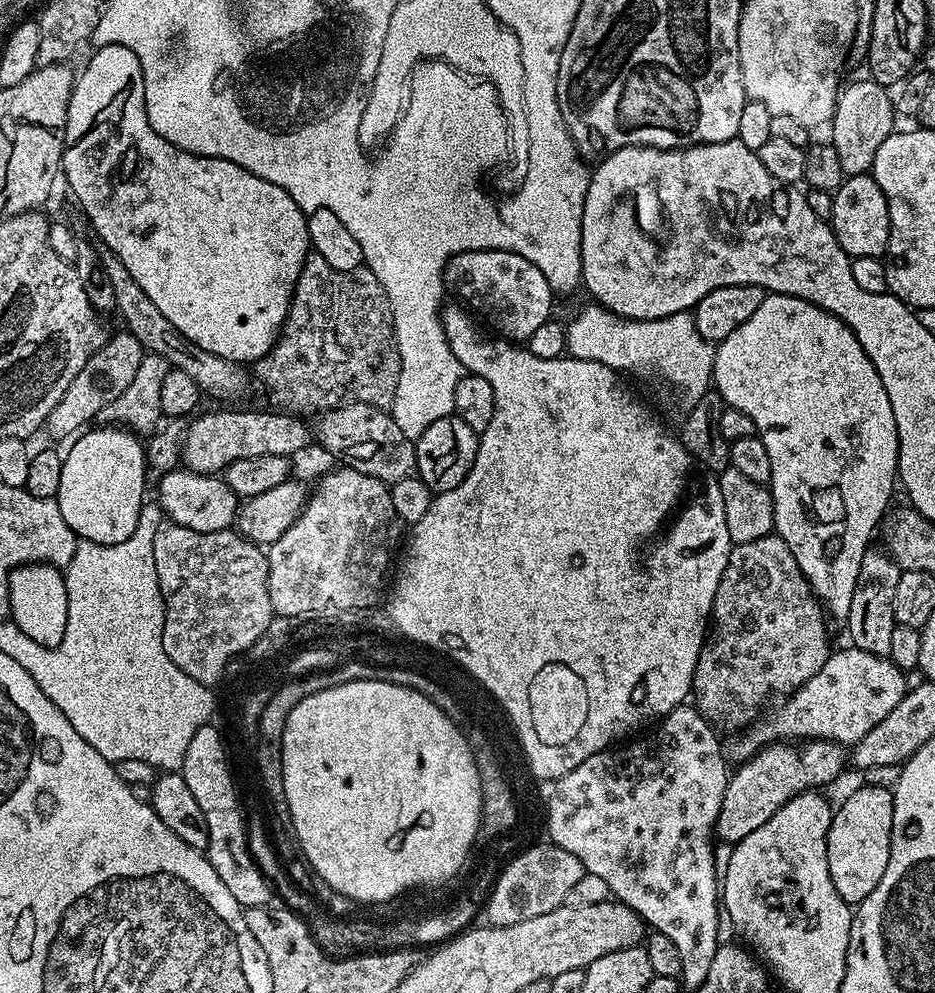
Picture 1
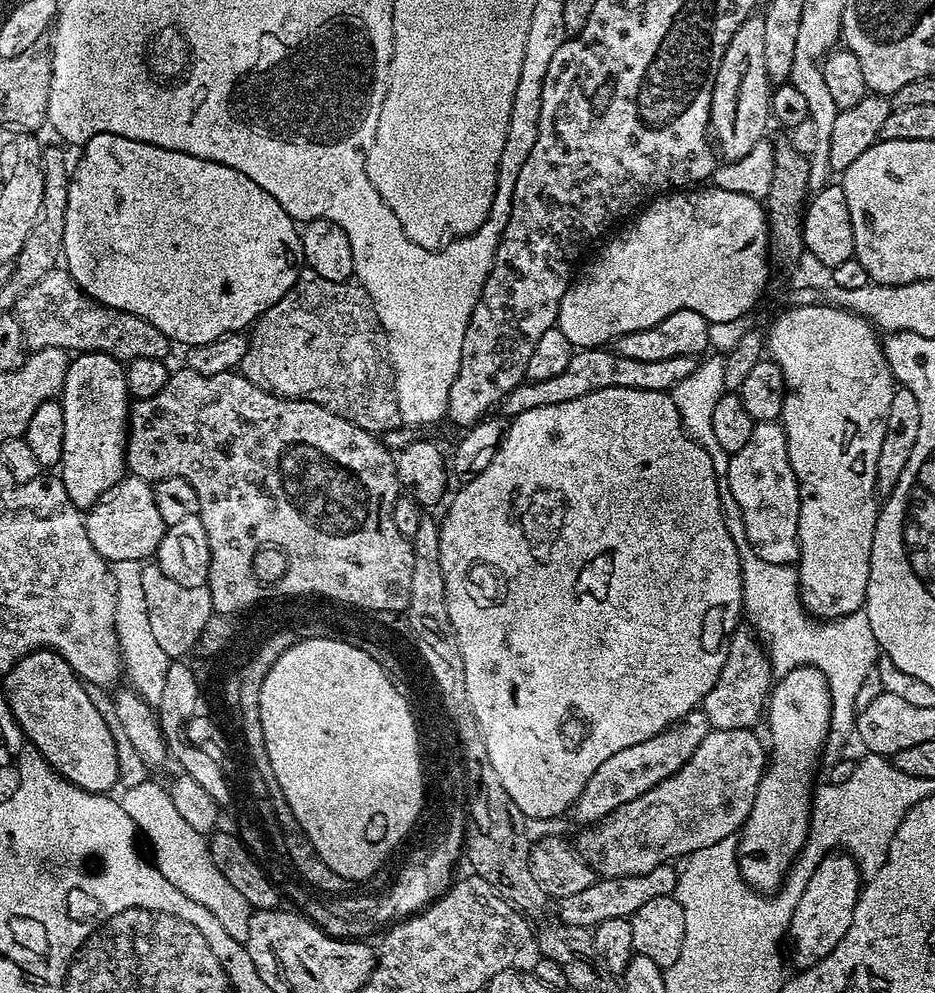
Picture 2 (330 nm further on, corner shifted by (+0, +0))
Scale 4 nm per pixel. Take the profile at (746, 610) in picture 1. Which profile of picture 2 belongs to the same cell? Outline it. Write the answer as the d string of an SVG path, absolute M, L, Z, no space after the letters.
M743 630L733 632L732 641L728 643L726 666L722 666L722 674L718 678L718 682L714 682L710 694L706 694L704 699L702 711L706 714L712 728L718 730L755 729L756 723L759 720L761 723L762 717L765 715L768 698L774 687L772 663L768 661L768 654L764 651L761 641L751 631L748 632L743 632Z

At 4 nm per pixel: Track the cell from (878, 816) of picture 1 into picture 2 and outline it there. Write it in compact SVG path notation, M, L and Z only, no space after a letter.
M847 851L830 852L818 862L814 874L810 874L810 882L806 882L806 890L802 890L802 898L798 898L794 906L786 929L786 940L789 945L792 943L792 960L797 969L813 968L842 942L846 930L850 930L861 887L860 868Z

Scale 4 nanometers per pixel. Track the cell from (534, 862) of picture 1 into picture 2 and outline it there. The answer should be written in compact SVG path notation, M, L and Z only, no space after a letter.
M751 728L709 730L682 770L658 782L658 786L646 790L646 794L618 806L618 810L604 819L585 827L584 833L574 840L574 847L580 857L601 877L633 876L646 874L654 870L654 866L672 864L679 856L687 858L698 850L706 850L706 846L714 846L714 842L722 842L722 838L727 836L736 836L743 829L754 806L754 794L758 794L758 786L766 771L766 744L756 734Z

